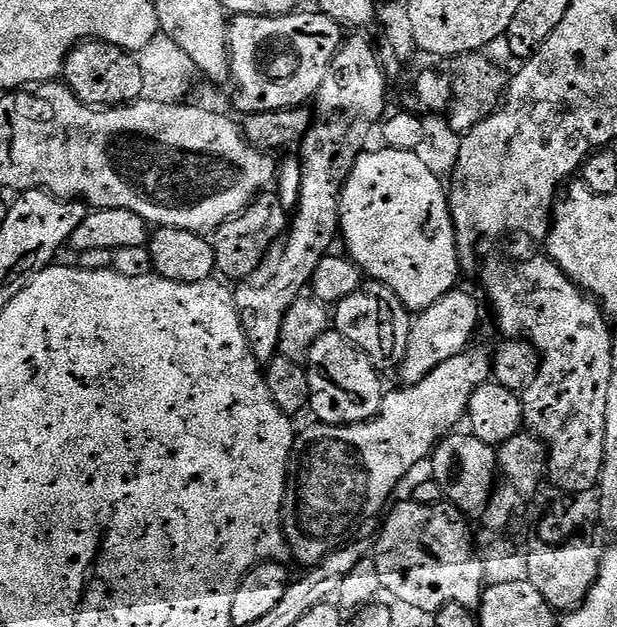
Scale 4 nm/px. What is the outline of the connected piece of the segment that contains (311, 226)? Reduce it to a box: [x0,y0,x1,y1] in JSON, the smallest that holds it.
[233,32,389,364]

